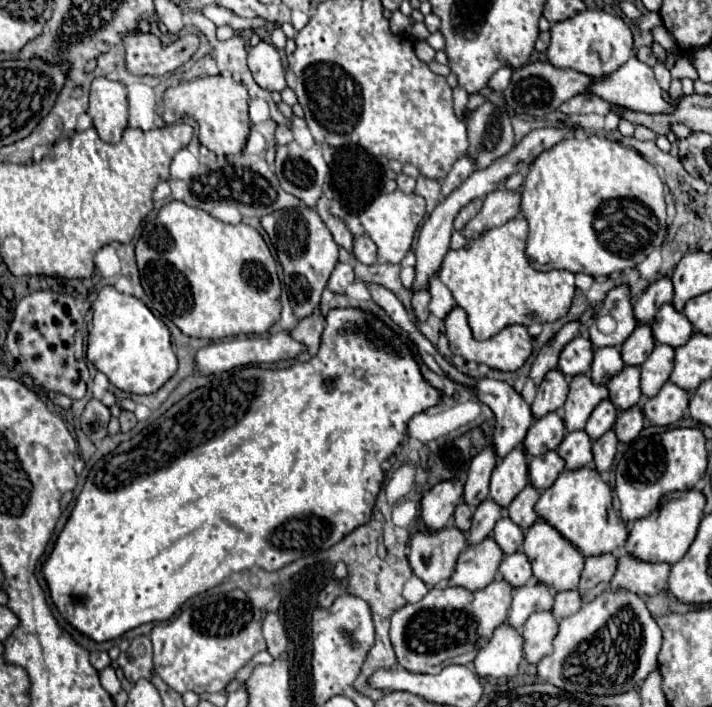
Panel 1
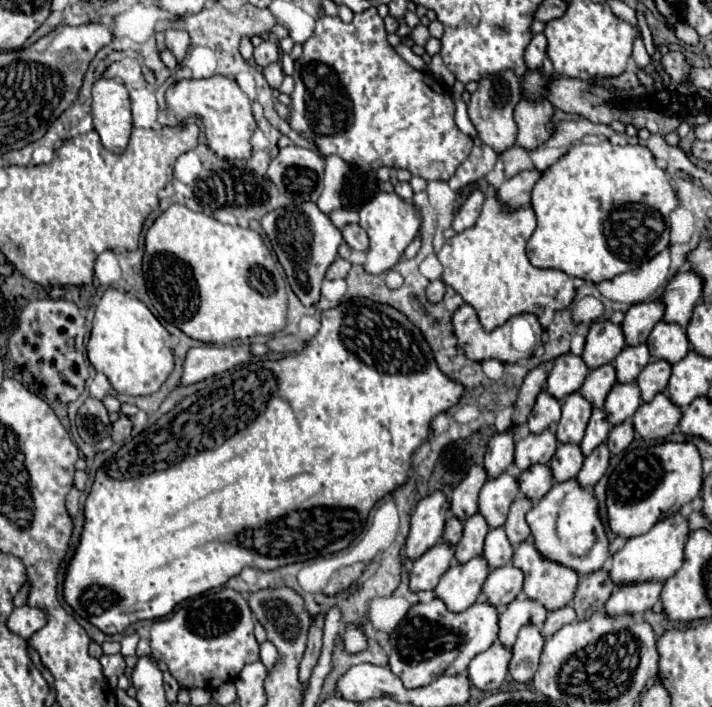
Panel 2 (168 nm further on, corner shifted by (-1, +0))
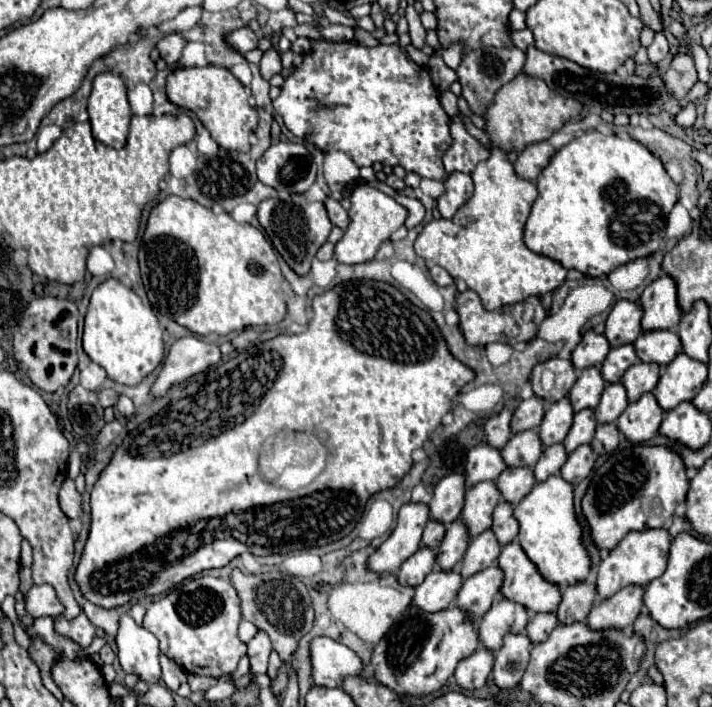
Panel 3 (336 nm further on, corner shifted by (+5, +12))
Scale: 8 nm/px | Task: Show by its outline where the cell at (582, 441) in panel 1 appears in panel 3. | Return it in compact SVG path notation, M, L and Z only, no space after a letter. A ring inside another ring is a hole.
M552 444L550 448L544 448L538 464L534 466L536 480L542 482L552 474L560 474L560 468L566 460L568 460L568 452L566 452L564 444Z

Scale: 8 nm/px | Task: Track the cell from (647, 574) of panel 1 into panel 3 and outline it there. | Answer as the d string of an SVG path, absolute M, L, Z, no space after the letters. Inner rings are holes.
M632 584L618 590L614 596L606 600L598 600L588 614L590 628L604 630L604 628L630 626L644 606L644 600L642 600L644 590L646 590L644 586Z

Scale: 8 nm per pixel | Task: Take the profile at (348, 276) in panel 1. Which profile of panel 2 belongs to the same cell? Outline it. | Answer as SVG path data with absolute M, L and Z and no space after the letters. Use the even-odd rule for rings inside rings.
M336 258L336 260L330 264L330 268L328 268L328 272L326 272L326 278L328 278L328 280L346 278L348 270L350 270L350 262L344 260L344 258Z

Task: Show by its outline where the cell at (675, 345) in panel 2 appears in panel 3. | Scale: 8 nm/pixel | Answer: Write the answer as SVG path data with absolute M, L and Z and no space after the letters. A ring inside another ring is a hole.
M646 330L636 338L634 348L642 362L668 364L682 350L682 342L672 330Z

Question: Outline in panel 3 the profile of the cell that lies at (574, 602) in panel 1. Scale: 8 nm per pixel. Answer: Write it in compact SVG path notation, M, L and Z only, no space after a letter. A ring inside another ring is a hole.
M540 612L540 614L532 614L528 626L526 626L526 634L528 638L536 644L546 640L546 636L550 636L550 632L558 626L558 618L554 612Z

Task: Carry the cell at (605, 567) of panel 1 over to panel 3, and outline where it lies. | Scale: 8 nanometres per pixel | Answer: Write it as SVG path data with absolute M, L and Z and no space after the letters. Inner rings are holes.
M584 582L570 584L562 590L562 602L556 610L556 616L562 624L572 624L578 620L586 620L594 600L596 600L596 586Z

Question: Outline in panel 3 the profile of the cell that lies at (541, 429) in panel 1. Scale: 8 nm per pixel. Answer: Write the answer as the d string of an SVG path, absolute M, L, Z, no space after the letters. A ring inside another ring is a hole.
M524 430L514 434L510 442L502 448L502 458L512 468L518 466L534 468L540 454L542 454L542 440L538 440L536 430Z

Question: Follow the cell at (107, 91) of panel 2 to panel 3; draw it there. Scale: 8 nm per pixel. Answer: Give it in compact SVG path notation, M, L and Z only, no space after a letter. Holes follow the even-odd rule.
M102 72L94 78L88 114L96 140L110 148L126 144L132 112L126 100L126 84L116 72Z

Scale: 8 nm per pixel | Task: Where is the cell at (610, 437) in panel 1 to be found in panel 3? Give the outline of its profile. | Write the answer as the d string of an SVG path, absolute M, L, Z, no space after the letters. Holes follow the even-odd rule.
M584 444L582 448L576 448L568 456L568 462L562 466L562 478L566 482L570 482L572 486L576 486L578 482L582 482L592 472L594 460L596 460L596 454L594 454L590 444Z

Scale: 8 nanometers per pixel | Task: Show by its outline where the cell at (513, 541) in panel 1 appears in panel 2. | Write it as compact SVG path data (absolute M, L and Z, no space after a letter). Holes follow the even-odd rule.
M494 528L488 532L486 542L484 542L484 552L482 556L488 562L488 568L502 568L512 562L512 544L508 544L508 538L504 536L504 528Z

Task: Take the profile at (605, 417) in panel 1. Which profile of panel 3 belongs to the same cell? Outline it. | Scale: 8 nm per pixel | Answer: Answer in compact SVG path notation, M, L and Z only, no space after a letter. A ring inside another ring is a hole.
M584 408L582 412L574 414L574 424L564 440L564 448L566 452L574 452L578 446L582 444L590 444L594 438L594 430L596 430L596 420L594 420L594 410L592 408Z

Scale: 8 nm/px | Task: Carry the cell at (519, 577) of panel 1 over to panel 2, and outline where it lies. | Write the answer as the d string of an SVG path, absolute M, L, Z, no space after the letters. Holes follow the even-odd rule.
M514 566L496 568L488 574L482 586L482 594L486 596L488 604L502 610L522 592L522 582L524 582L524 574L518 568Z

